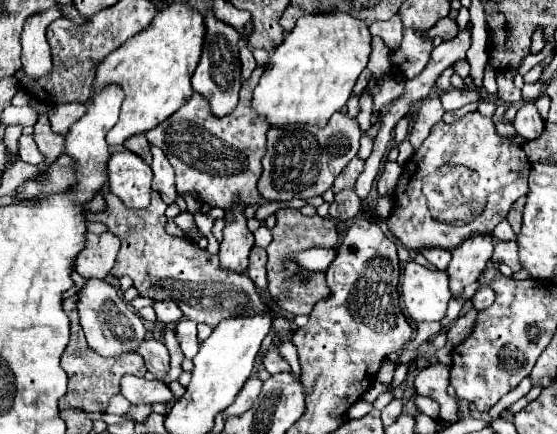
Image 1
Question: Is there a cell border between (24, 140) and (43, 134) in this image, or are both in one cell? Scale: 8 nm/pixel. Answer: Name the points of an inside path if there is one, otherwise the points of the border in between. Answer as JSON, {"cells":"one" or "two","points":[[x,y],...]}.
{"cells":"two","points":[[33,135],[35,141],[37,142],[37,147],[39,148],[39,151],[41,151],[41,153],[46,157],[43,165]]}

